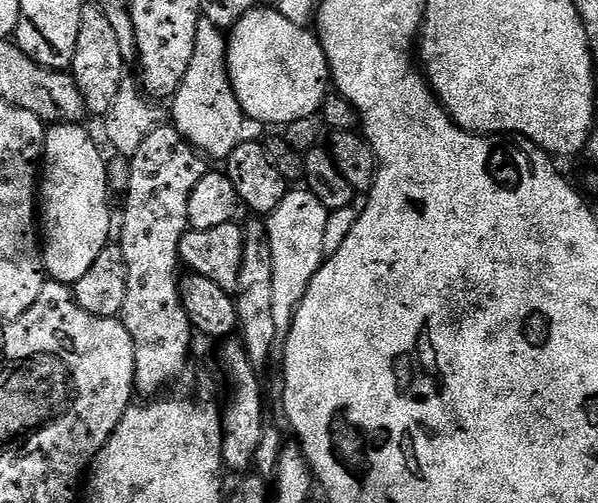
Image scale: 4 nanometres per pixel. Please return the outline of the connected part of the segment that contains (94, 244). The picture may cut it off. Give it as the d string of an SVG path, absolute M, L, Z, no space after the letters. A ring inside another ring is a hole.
M55 124L45 133L45 154L43 171L39 176L39 232L43 237L43 259L45 275L50 281L70 286L79 282L95 258L110 243L109 236L109 196L106 157L101 157L95 141L81 124Z

